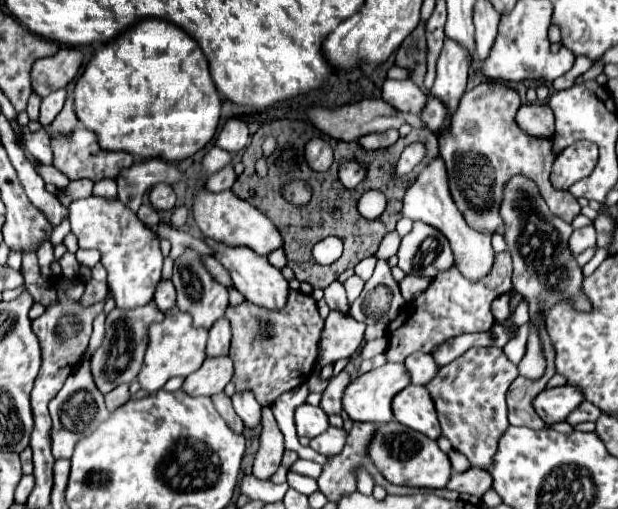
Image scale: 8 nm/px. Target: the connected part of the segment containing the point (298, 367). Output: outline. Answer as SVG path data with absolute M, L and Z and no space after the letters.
M291 290L285 310L269 312L243 302L235 308L229 306L225 316L233 326L229 356L235 362L233 382L237 390L253 390L261 406L271 406L283 392L307 382L317 362L317 342L323 330L317 302L311 296Z

